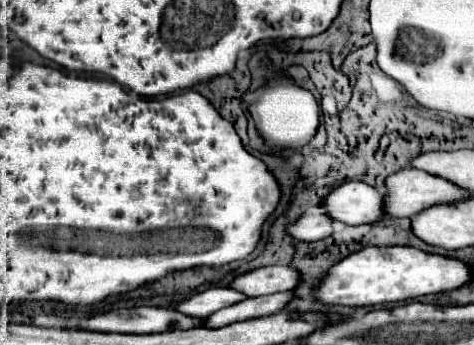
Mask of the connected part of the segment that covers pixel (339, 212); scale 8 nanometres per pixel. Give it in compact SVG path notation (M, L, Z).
M346 181L322 199L326 215L346 225L378 221L382 217L382 203L384 195L362 181Z

